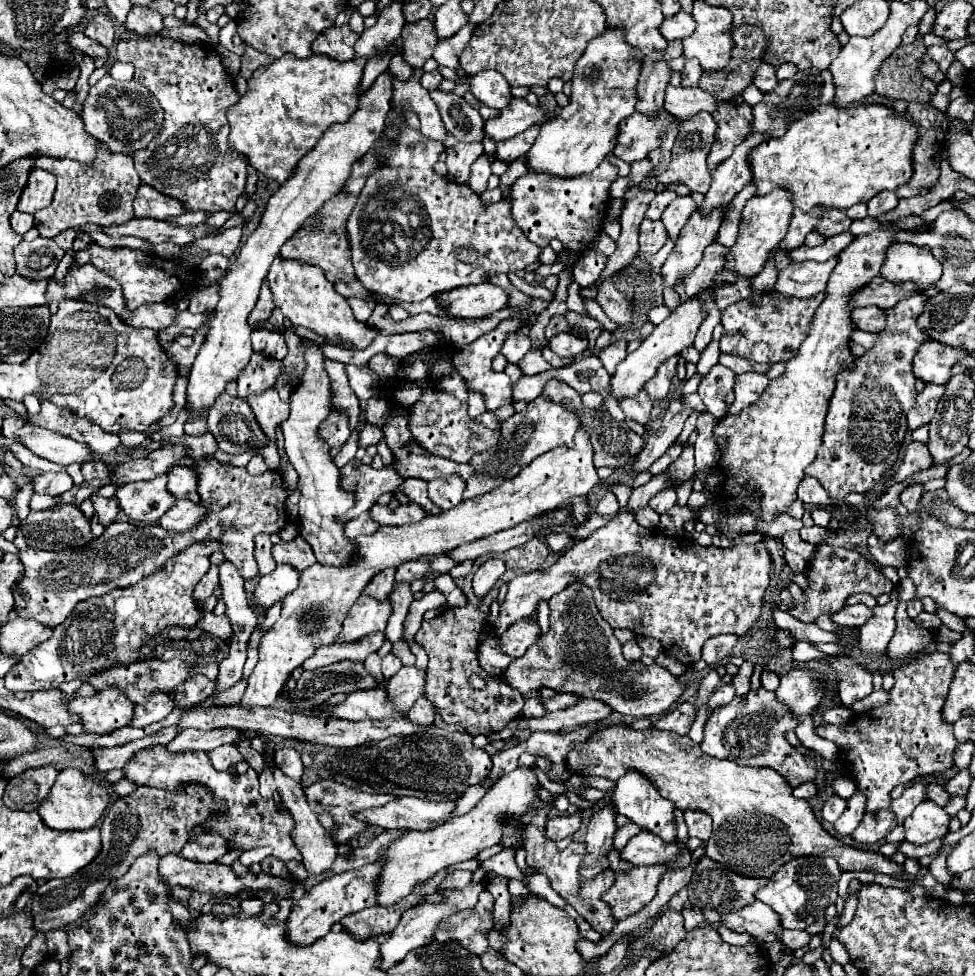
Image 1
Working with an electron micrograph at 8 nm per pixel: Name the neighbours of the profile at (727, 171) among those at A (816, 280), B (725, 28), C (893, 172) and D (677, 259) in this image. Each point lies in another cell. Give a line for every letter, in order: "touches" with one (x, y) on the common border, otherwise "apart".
A: apart
B: apart
C: touches (751, 152)
D: touches (709, 213)

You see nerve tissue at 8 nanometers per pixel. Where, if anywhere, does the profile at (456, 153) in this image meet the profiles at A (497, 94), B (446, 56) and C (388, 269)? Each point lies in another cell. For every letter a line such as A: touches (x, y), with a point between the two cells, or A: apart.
A: apart
B: apart
C: touches (455, 181)

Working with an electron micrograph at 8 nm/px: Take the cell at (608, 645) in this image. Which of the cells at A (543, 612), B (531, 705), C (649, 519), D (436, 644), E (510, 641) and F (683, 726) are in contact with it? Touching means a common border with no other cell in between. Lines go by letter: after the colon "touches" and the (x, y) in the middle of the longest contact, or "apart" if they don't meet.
A: touches (549, 618)
B: touches (530, 692)
C: apart
D: touches (511, 685)
E: touches (528, 648)
F: touches (666, 711)

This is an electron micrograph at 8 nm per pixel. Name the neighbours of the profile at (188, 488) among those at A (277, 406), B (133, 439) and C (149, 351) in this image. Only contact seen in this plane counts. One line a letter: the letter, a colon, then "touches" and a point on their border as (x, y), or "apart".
A: apart
B: apart
C: apart

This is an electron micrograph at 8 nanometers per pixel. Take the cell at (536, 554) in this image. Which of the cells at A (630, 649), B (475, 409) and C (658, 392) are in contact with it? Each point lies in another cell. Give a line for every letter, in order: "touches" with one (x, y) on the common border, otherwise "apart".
A: apart
B: apart
C: apart

